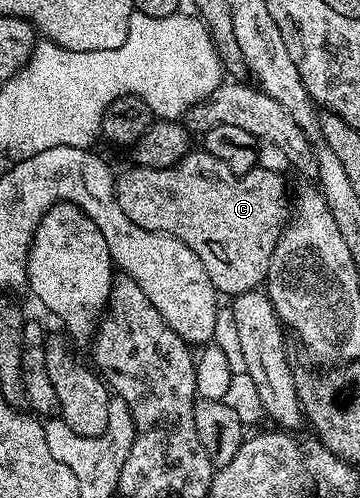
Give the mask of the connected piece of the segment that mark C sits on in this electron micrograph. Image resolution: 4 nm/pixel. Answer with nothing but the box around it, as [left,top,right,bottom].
[116,150,291,298]

